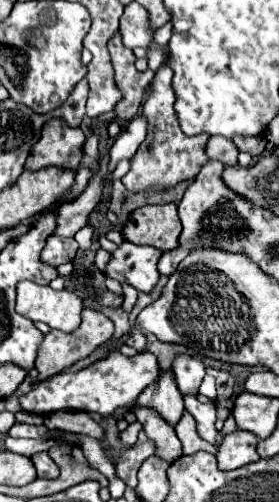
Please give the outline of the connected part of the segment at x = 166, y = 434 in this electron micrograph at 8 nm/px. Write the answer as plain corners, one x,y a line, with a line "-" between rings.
136,409
136,419
142,423
148,439
156,443
156,457
162,457
168,463
174,463
178,457
182,457
182,445
176,431
174,427
168,427
162,417
156,417
152,409

